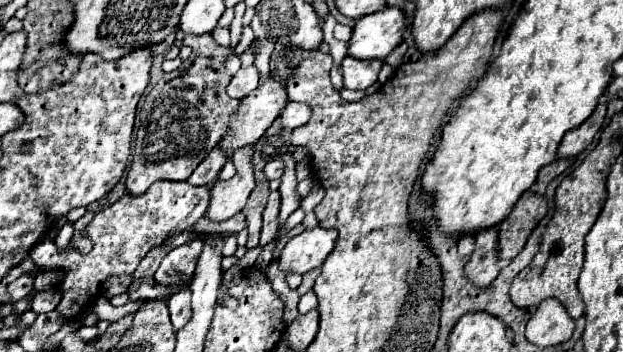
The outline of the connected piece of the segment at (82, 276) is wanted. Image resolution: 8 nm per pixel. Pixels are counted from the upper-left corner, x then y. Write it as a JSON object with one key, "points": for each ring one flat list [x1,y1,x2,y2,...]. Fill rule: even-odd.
{"points":[[154,181,146,193,132,195,124,193,114,205,96,213,92,223,84,229,84,237,92,241,90,253,80,253,72,241,62,251,54,241,40,241,30,257,36,265,44,269,58,269,62,279,58,283,62,291,62,299,56,307,56,313,68,321,80,319,90,305,100,297,102,285,112,275,132,275,140,261,162,241,172,237,174,233,182,233,182,229,190,229,208,207,210,191,208,187,194,187,188,181]]}

